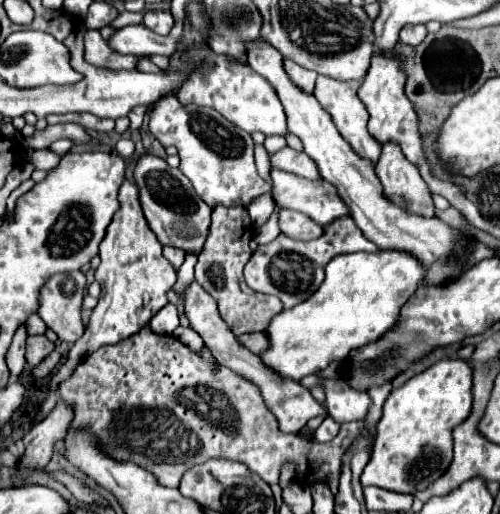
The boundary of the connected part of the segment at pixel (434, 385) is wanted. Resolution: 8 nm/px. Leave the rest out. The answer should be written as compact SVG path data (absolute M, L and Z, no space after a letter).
M442 359L394 389L376 425L374 449L362 485L414 495L440 479L452 463L452 427L468 419L472 407L472 369L460 359Z

